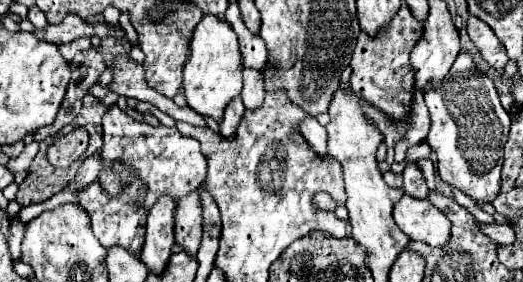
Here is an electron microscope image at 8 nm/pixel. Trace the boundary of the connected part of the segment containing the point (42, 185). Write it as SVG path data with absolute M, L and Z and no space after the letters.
M47 141L41 143L39 147L39 153L35 155L31 167L29 167L29 175L25 179L27 185L19 185L19 193L17 193L17 201L21 207L27 207L27 205L33 205L33 203L43 203L47 201L51 195L59 193L73 177L75 177L75 171L79 167L79 163L85 159L85 155L75 163L71 165L69 169L57 169L53 167L47 157Z

